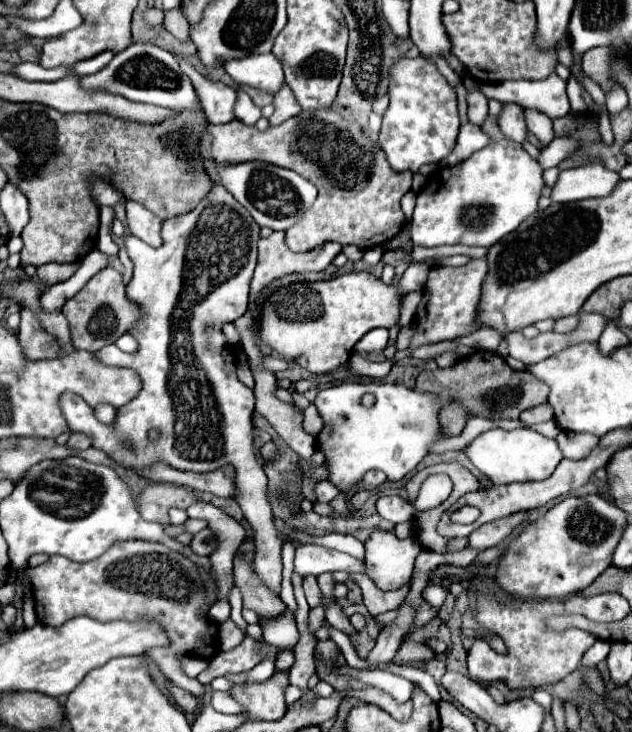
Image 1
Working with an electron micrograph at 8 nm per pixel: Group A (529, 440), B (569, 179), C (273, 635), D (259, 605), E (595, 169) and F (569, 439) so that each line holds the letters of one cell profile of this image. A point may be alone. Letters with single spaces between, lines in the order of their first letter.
A
B E
C
D
F

